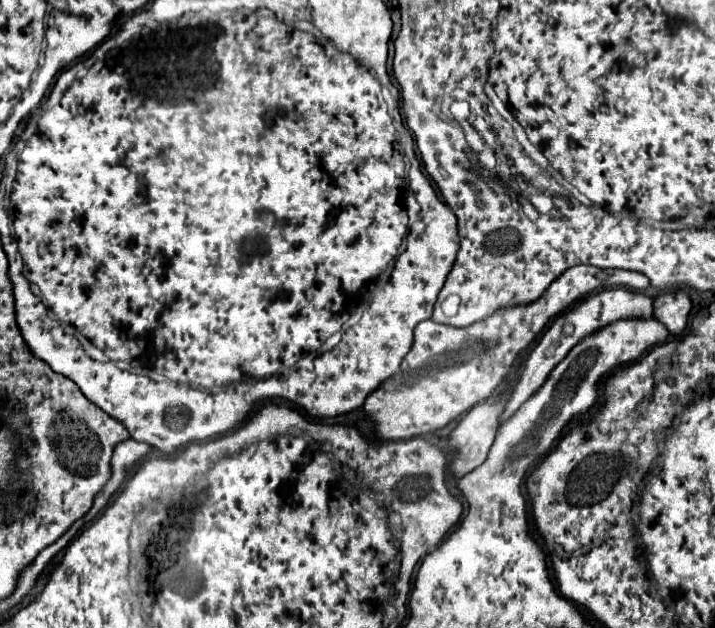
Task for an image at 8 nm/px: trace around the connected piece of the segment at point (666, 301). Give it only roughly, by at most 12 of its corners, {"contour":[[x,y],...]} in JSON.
{"contour":[[666,291],[654,299],[654,319],[674,337],[684,333],[690,297]]}

